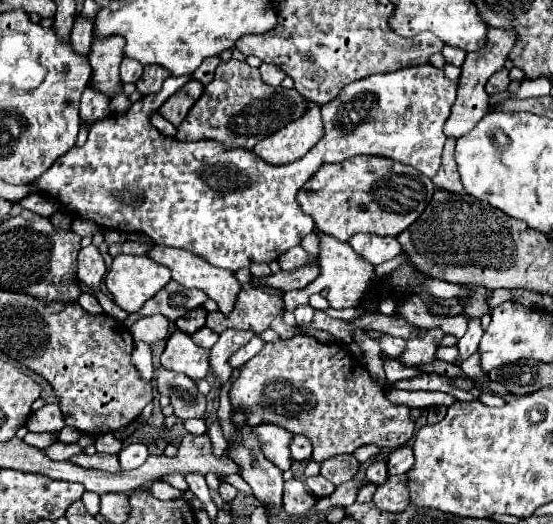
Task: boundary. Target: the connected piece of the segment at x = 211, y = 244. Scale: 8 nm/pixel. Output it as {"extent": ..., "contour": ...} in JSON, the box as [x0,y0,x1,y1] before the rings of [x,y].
{"extent":[33,63,457,271],"contour":[[[429,63],[353,81],[343,87],[339,97],[321,107],[325,123],[323,139],[291,165],[271,165],[261,161],[261,157],[249,149],[225,149],[217,141],[183,143],[175,137],[165,137],[151,125],[151,113],[158,112],[159,107],[189,79],[191,77],[171,75],[163,83],[161,93],[143,96],[141,101],[133,103],[129,113],[113,113],[99,121],[99,125],[93,125],[87,143],[83,147],[73,147],[67,155],[59,157],[59,161],[55,161],[55,165],[33,185],[39,187],[41,193],[57,199],[59,205],[75,209],[79,217],[91,219],[99,227],[119,229],[123,233],[137,233],[141,227],[141,233],[153,237],[155,243],[187,249],[227,271],[237,271],[251,263],[271,263],[291,247],[299,245],[307,233],[315,231],[313,219],[299,209],[295,197],[325,163],[341,163],[355,155],[379,155],[413,165],[427,177],[433,177],[441,165],[441,151],[445,145],[443,125],[457,93],[457,83],[449,81],[443,75],[443,69]]]}

